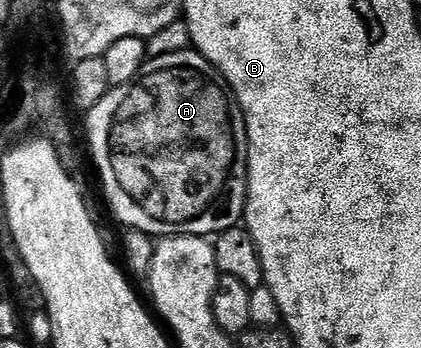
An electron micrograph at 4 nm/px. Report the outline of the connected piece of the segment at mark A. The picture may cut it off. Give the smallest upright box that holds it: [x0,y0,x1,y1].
[86,49,248,237]

